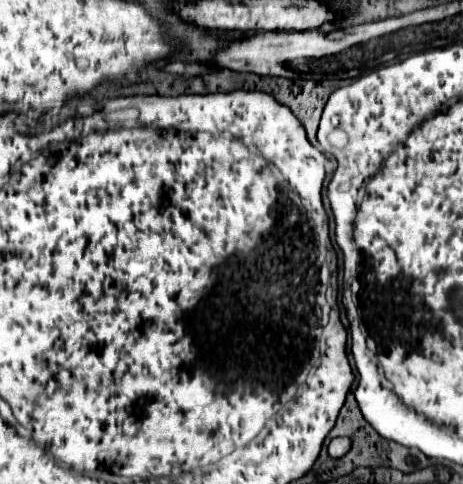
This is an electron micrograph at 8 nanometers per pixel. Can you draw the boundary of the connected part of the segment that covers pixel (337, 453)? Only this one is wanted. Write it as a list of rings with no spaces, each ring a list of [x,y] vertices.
[[[334,438],[334,440],[328,444],[328,454],[330,454],[332,458],[344,456],[348,450],[350,450],[350,440],[348,440],[348,438]]]

